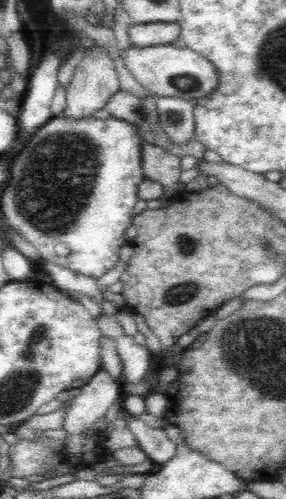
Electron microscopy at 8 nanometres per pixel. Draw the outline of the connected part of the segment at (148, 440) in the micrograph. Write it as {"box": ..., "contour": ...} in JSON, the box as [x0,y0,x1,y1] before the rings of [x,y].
{"box":[124,413,178,464],"contour":[[[130,413],[124,415],[124,422],[134,434],[138,445],[146,452],[148,460],[163,464],[174,457],[178,444],[165,434],[164,429],[148,426]]]}

